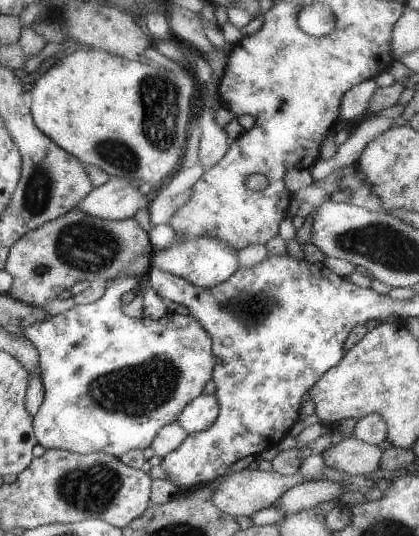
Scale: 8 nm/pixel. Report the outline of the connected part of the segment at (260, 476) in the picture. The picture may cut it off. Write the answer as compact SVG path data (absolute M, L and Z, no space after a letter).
M246 468L235 472L233 475L215 478L213 484L216 484L216 490L212 494L212 502L218 510L222 510L227 515L234 517L248 516L250 518L254 512L272 506L290 487L299 485L304 481L306 481L306 478L300 471L296 474L283 475L276 471L265 472L260 469L250 470Z

